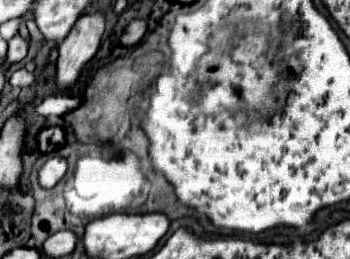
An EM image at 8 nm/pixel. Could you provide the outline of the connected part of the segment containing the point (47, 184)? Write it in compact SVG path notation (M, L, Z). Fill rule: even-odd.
M50 158L40 170L38 170L38 182L42 188L50 190L58 184L58 180L66 174L66 160L64 158Z

